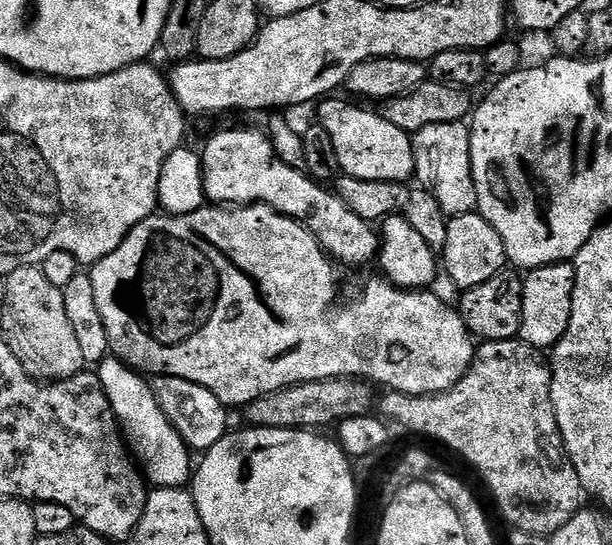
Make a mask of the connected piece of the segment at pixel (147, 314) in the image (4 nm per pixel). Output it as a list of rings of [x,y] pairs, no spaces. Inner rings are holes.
[[[251,203],[204,205],[196,213],[187,215],[149,215],[147,219],[140,221],[140,225],[136,225],[136,229],[132,229],[132,233],[128,233],[128,237],[124,237],[120,249],[108,253],[108,257],[93,264],[88,274],[92,289],[96,292],[96,306],[100,308],[100,317],[104,317],[104,329],[108,329],[113,358],[122,360],[127,367],[134,368],[146,377],[171,375],[184,381],[192,381],[208,389],[208,393],[212,393],[230,409],[245,408],[246,404],[265,395],[283,391],[285,387],[325,379],[361,379],[379,388],[386,387],[382,389],[398,391],[401,395],[439,395],[452,389],[452,385],[456,385],[456,381],[460,381],[460,377],[468,373],[474,360],[476,340],[464,325],[462,316],[451,304],[449,307],[440,296],[433,295],[433,290],[403,291],[382,277],[364,284],[362,292],[355,299],[350,299],[347,303],[334,303],[338,299],[337,270],[339,268],[334,260],[326,254],[320,241],[316,241],[316,237],[303,223],[289,219],[279,211],[273,211],[265,203]]]

